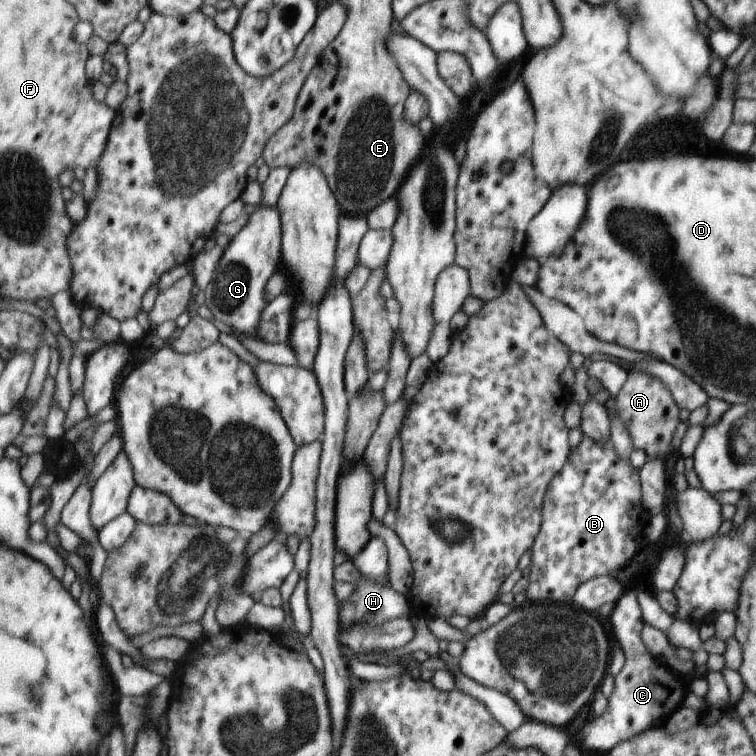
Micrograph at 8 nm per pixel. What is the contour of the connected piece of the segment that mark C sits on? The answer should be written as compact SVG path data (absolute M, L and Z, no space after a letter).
M632 587L625 588L621 596L614 602L612 611L607 616L613 637L620 648L623 666L617 672L613 681L613 692L606 698L607 708L599 716L594 716L589 722L585 722L570 736L573 742L577 742L579 750L591 752L591 754L609 753L611 748L619 742L632 738L635 734L641 734L649 730L657 718L667 714L667 690L669 690L669 712L677 708L677 704L683 700L685 685L681 680L673 680L667 676L665 670L655 670L655 660L639 640L639 626L643 626L641 610L637 604Z

